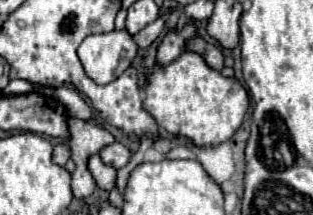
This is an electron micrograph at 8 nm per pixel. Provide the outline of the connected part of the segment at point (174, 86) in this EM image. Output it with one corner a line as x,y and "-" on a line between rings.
186,51
170,65
156,67
152,73
148,73
142,107
168,133
184,135
198,147
214,147
228,141
242,125
248,103
248,93
234,77
222,77
204,63
202,55

